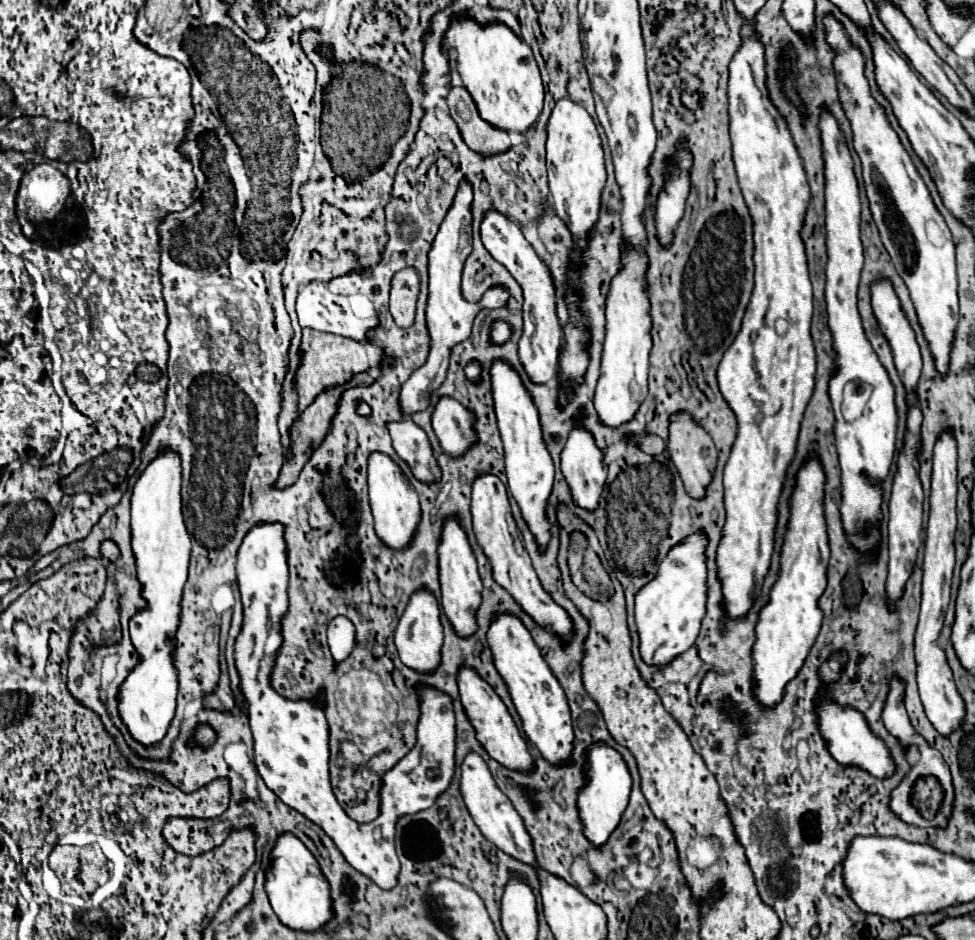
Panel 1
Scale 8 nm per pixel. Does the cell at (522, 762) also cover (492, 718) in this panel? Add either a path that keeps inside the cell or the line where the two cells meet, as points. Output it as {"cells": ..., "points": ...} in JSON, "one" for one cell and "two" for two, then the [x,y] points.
{"cells":"one","points":[[505,744]]}

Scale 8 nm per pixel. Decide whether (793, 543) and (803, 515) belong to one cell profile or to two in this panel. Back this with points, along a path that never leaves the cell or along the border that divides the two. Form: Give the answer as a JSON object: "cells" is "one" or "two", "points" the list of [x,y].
{"cells":"one","points":[[797,529]]}

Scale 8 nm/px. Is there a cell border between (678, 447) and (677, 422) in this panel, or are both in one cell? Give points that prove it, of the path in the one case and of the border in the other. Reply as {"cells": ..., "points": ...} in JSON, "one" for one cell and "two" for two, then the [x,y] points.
{"cells":"one","points":[[678,435]]}

